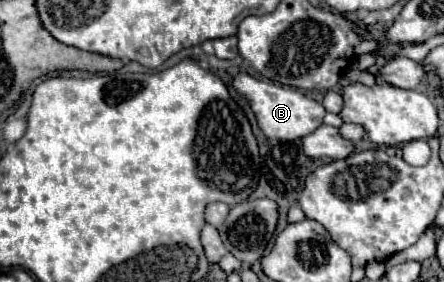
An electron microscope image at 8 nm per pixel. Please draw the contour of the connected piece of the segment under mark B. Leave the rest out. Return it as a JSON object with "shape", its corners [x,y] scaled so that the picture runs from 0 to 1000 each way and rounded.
{"shape":[[[541,255],[527,277],[527,319],[563,369],[568,397],[577,404],[581,447],[608,496],[671,496],[689,475],[707,468],[734,404],[721,362],[694,348],[685,326],[658,305],[626,298],[610,284],[577,284],[554,255]]]}

